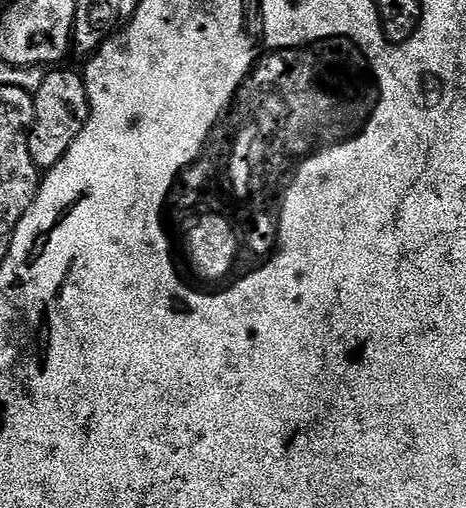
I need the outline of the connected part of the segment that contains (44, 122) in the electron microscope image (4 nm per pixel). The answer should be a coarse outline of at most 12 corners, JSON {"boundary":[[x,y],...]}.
{"boundary":[[50,71],[33,96],[29,154],[65,157],[89,117],[84,79]]}

